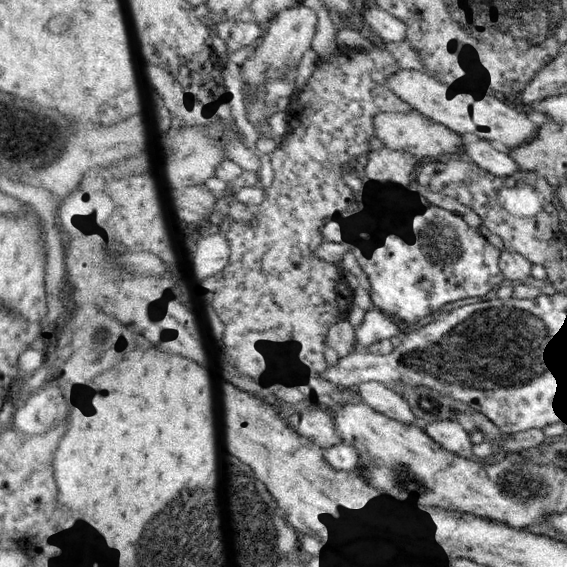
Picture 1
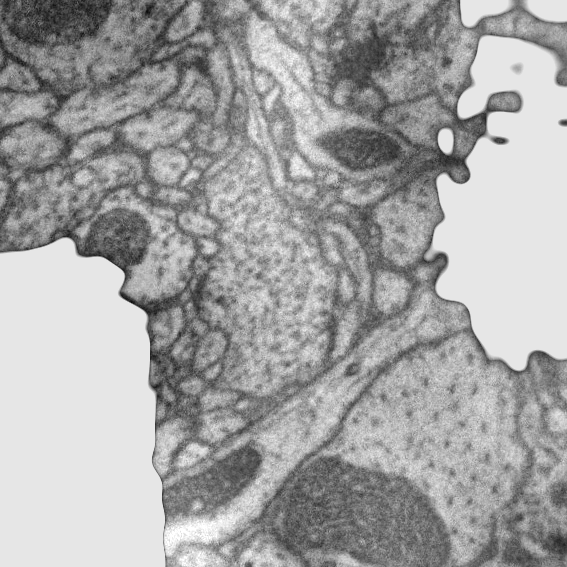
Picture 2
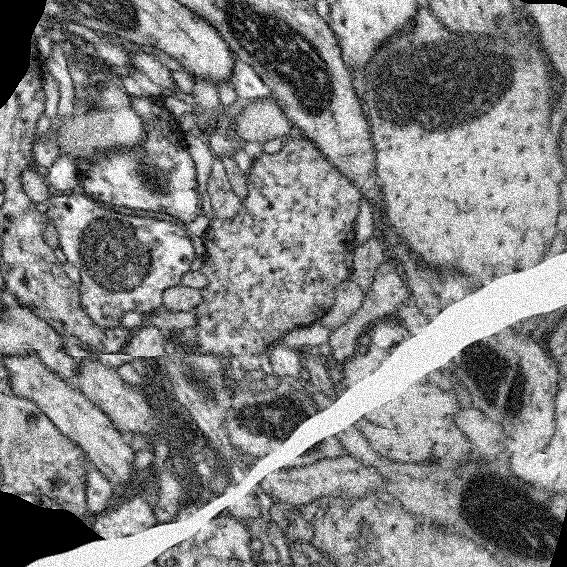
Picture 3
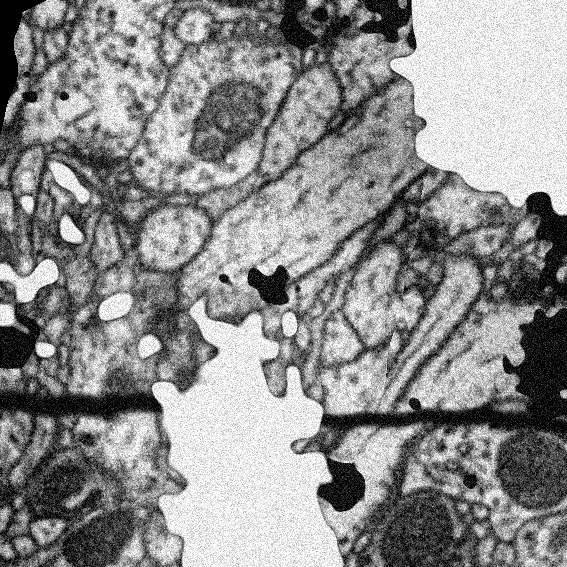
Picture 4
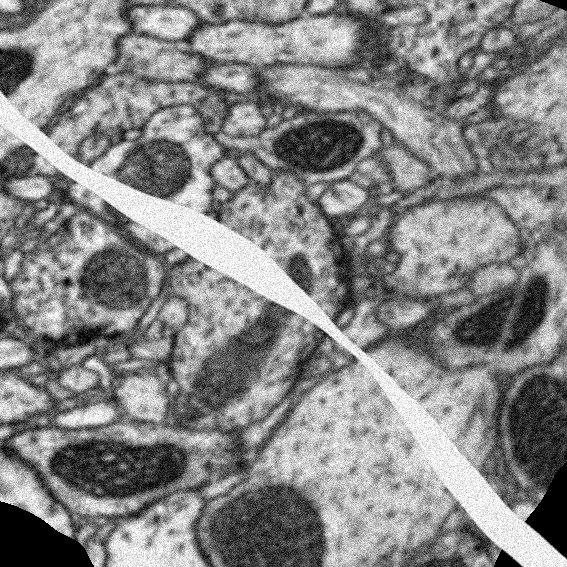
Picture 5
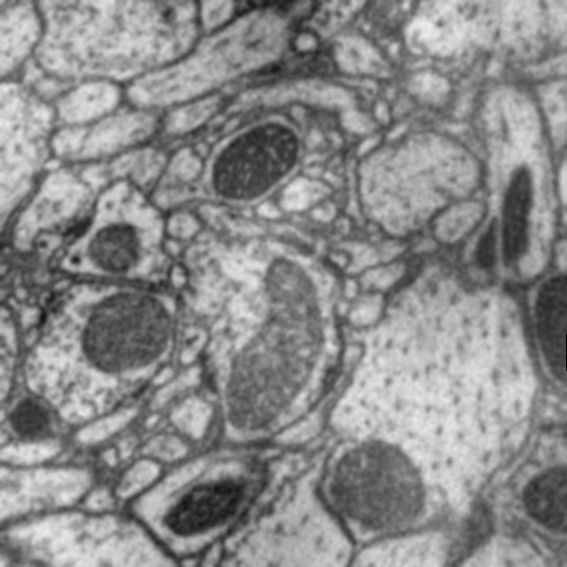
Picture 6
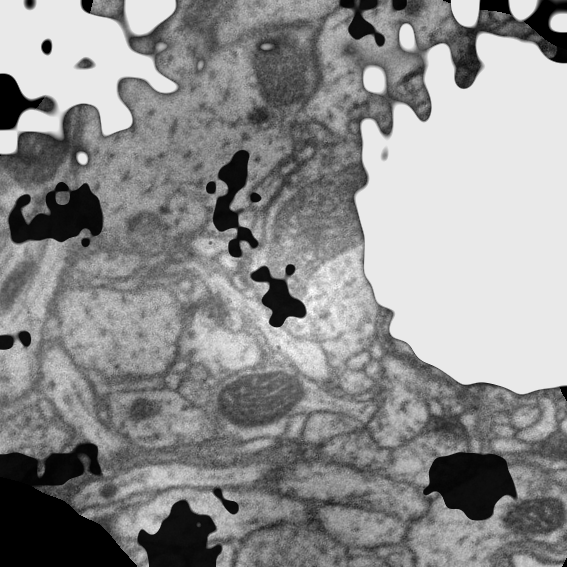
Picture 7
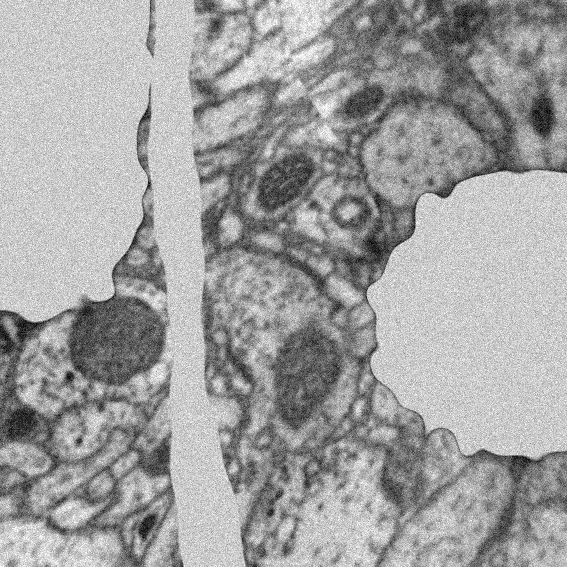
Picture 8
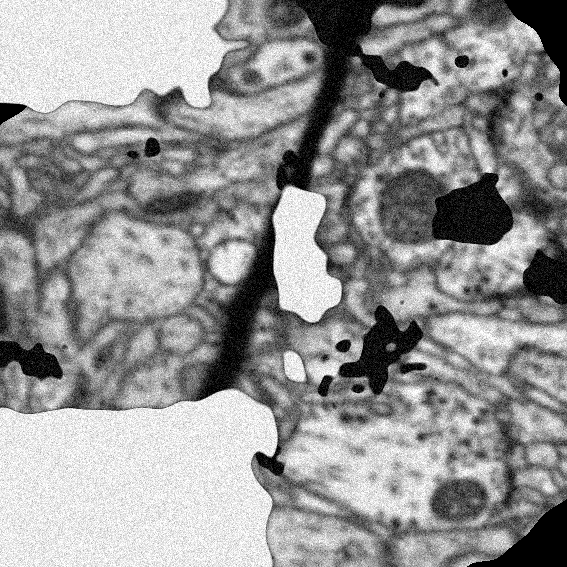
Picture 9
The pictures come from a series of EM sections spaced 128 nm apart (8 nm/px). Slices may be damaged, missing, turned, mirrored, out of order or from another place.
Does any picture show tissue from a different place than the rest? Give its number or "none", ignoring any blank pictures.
4

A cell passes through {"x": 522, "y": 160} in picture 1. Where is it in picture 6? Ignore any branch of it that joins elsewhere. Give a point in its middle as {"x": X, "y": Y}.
{"x": 128, "y": 129}

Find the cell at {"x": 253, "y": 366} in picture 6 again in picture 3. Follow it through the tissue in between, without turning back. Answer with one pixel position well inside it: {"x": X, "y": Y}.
{"x": 276, "y": 263}

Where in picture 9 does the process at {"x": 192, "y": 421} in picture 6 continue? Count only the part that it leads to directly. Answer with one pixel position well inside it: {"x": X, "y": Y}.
{"x": 418, "y": 297}

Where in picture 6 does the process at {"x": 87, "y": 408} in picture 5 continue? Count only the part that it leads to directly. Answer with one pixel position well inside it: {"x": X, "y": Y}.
{"x": 145, "y": 473}

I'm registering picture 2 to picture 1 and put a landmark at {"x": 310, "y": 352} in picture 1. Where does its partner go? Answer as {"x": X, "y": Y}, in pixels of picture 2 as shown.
{"x": 242, "y": 350}

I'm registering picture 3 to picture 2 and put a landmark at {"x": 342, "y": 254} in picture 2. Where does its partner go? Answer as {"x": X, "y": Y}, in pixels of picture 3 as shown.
{"x": 335, "y": 313}

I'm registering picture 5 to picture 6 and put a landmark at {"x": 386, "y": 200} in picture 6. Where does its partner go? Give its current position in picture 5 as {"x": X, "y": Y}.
{"x": 420, "y": 235}

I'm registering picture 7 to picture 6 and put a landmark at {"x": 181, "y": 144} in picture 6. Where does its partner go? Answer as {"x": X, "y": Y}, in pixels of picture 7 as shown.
{"x": 314, "y": 454}

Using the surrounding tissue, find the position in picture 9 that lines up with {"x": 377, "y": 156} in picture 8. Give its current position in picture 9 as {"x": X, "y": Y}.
{"x": 180, "y": 259}

